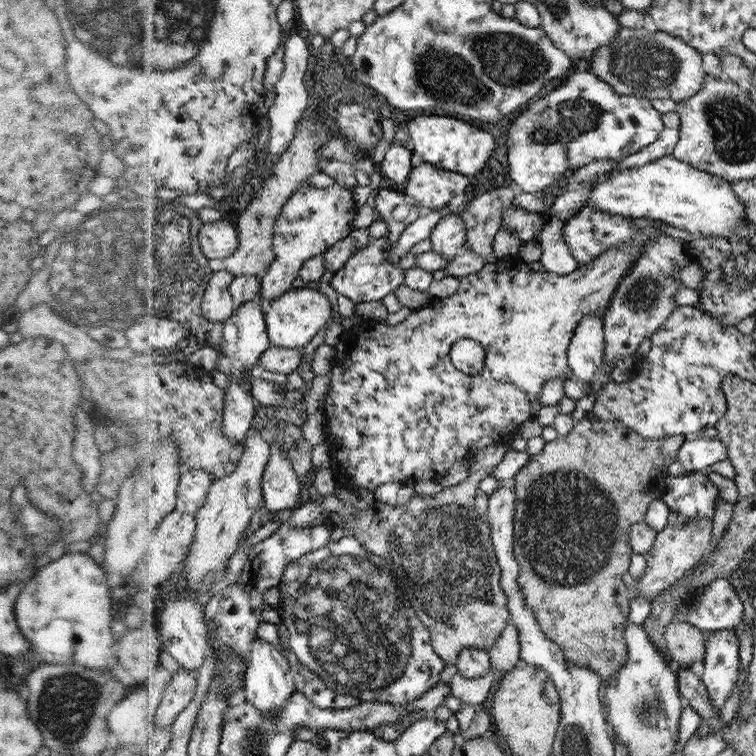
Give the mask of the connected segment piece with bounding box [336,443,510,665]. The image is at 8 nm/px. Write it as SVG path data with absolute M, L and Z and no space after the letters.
M496 443L478 449L468 460L470 466L466 480L455 486L444 487L435 496L415 494L410 501L402 505L380 501L376 490L369 488L348 489L346 486L340 486L336 492L344 504L354 506L358 510L358 519L350 519L344 522L344 525L355 538L392 566L395 580L400 582L399 588L404 588L411 608L428 629L431 645L445 665L456 664L460 651L464 648L490 650L506 623L510 621L508 596L500 585L501 567L495 558L491 527L489 521L480 516L475 507L478 483L492 474L493 468L500 464L509 449L510 446Z

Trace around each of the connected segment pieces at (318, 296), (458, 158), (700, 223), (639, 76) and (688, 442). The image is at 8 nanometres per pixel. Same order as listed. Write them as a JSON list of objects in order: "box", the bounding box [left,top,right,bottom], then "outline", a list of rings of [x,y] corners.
[{"box":[266,285,334,349],"outline":[[[305,285],[297,289],[292,288],[270,302],[266,313],[271,341],[275,342],[276,346],[303,349],[322,332],[322,328],[328,327],[332,322],[334,304],[320,288],[314,289]]]},{"box":[408,116,496,177],"outline":[[[420,116],[408,123],[408,134],[411,147],[416,160],[427,162],[437,167],[458,172],[468,177],[479,174],[488,164],[488,158],[492,156],[496,142],[490,132],[478,130],[480,126],[474,126],[474,122],[468,122],[442,116]]]},{"box":[583,154,744,240],"outline":[[[671,154],[644,166],[622,169],[597,182],[583,208],[598,208],[602,212],[618,214],[624,218],[652,218],[682,228],[693,235],[712,235],[720,239],[738,240],[734,229],[744,223],[744,205],[731,192],[730,182]]]},{"box":[592,27,707,102],"outline":[[[621,27],[618,36],[596,52],[592,58],[592,73],[607,82],[617,94],[636,96],[637,98],[668,99],[675,102],[684,101],[695,96],[707,82],[707,75],[702,68],[702,56],[698,50],[691,48],[681,38],[664,31],[650,32],[643,27]]]},{"box":[677,435,728,475],"outline":[[[703,435],[687,437],[682,443],[677,456],[677,460],[682,464],[682,468],[684,468],[687,473],[692,472],[695,475],[699,475],[704,469],[710,468],[713,464],[726,459],[728,459],[726,445],[718,438],[708,439]]]}]

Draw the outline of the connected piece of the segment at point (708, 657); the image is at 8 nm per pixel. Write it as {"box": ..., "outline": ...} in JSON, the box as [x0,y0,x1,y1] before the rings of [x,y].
{"box":[701,629,740,709],"outline":[[[726,629],[712,633],[705,642],[705,668],[701,680],[708,689],[712,707],[716,709],[724,706],[736,685],[740,665],[738,637],[734,629]]]}

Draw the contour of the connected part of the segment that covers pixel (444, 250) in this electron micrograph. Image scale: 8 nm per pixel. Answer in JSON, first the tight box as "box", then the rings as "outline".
{"box":[429,211,467,263],"outline":[[[462,211],[444,216],[432,229],[429,238],[432,242],[431,250],[442,254],[449,263],[467,245],[466,224],[462,220]]]}

